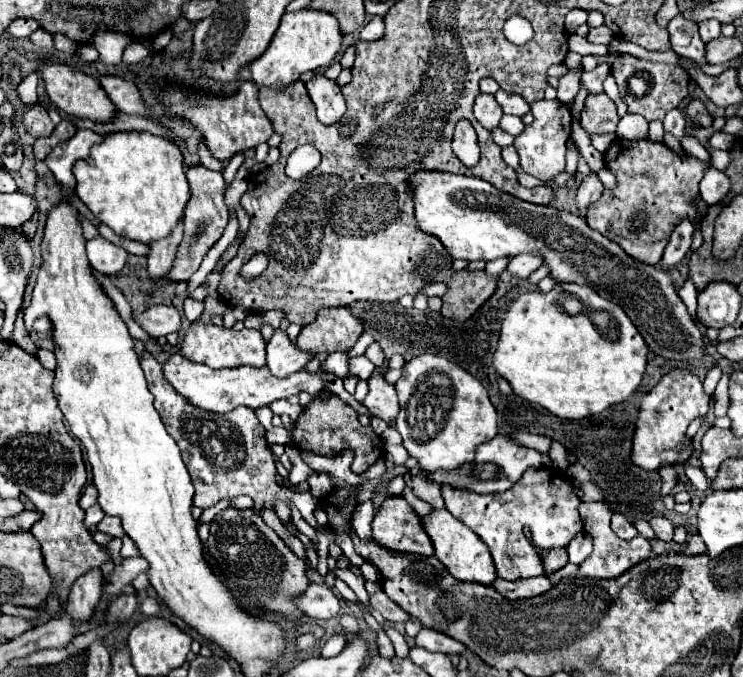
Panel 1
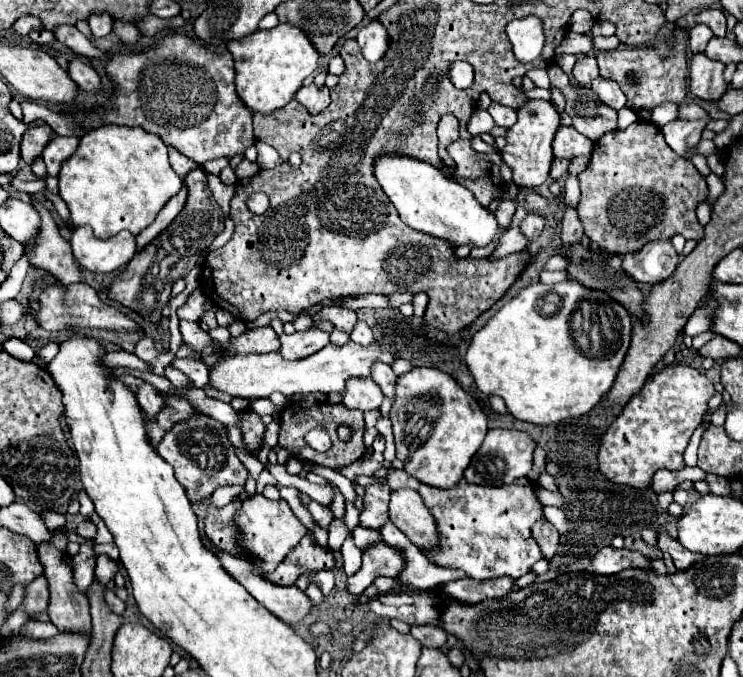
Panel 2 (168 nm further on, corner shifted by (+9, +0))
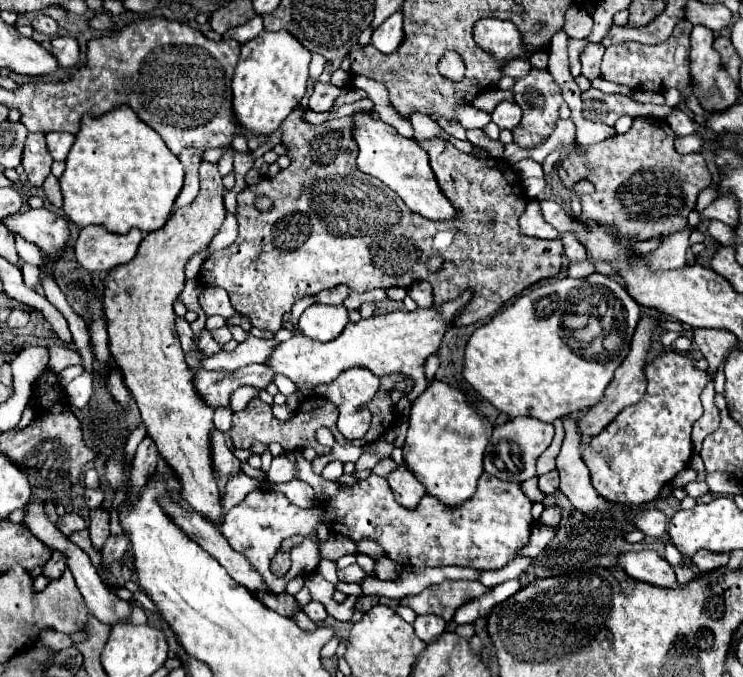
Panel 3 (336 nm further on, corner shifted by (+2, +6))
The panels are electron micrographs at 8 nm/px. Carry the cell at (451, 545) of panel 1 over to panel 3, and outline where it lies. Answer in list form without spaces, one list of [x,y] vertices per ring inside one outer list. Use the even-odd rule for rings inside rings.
[[[399,465],[395,471],[391,471],[387,475],[387,483],[391,491],[395,493],[397,503],[409,509],[417,507],[417,503],[425,495],[425,489],[421,489],[421,483],[413,477],[413,473],[405,465]]]

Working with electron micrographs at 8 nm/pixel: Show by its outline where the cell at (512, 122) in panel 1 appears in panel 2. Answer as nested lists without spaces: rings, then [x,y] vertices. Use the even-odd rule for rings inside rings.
[[[476,109],[470,117],[470,123],[468,123],[468,131],[472,135],[480,135],[480,133],[486,133],[486,131],[492,131],[496,127],[494,119],[490,117],[490,113],[486,109]]]

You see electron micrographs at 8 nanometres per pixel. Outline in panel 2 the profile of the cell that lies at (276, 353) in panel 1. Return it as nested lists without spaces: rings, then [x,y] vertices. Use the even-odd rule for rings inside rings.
[[[306,329],[306,331],[296,331],[292,335],[278,335],[280,341],[280,349],[278,353],[284,359],[304,359],[306,355],[312,355],[314,351],[320,351],[322,347],[326,347],[326,343],[330,343],[330,335],[326,331],[320,329]]]

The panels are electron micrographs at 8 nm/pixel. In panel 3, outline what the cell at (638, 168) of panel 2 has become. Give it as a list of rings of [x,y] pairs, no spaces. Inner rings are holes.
[[[637,117],[623,135],[587,145],[583,151],[575,145],[571,153],[559,161],[557,173],[559,179],[561,175],[583,175],[595,185],[593,193],[579,197],[587,219],[609,225],[633,241],[671,235],[689,229],[687,215],[693,211],[699,193],[711,183],[703,157],[699,153],[679,155],[673,141],[675,135],[665,119]]]

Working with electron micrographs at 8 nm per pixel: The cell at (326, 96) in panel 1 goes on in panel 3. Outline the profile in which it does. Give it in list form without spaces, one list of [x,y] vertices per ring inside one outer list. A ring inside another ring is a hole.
[[[315,83],[315,89],[313,89],[313,95],[309,99],[309,107],[315,111],[315,113],[323,113],[323,111],[329,111],[333,101],[337,99],[337,95],[341,93],[339,87],[331,85],[331,83]]]

